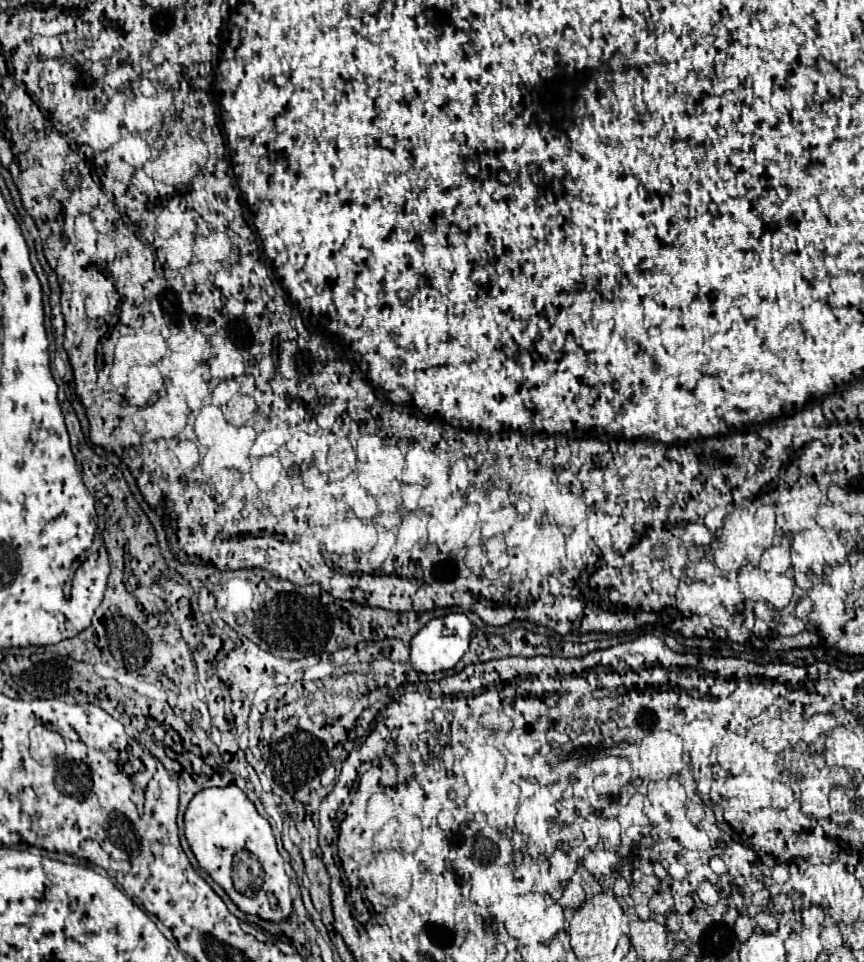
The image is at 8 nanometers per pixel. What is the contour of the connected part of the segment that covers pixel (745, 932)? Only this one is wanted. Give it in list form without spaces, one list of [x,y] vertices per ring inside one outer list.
[[[739,915],[739,917],[733,923],[733,931],[736,935],[736,939],[743,943],[754,932],[754,921],[748,915]]]

